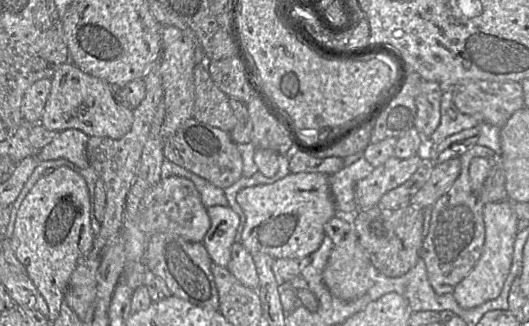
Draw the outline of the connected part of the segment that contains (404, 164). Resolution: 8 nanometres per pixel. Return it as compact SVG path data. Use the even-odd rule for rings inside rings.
M417 154L405 159L391 157L375 167L369 176L355 185L354 198L358 210L377 205L385 193L406 182L422 161Z

